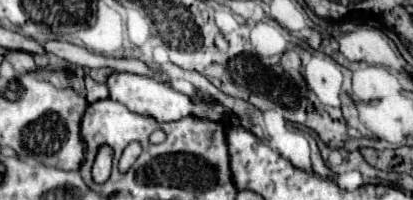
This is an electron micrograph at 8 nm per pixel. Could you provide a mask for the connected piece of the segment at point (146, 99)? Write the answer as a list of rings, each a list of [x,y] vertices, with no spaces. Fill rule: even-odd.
[[[115,73],[115,75],[109,77],[107,87],[109,98],[113,99],[113,101],[123,103],[133,113],[151,115],[151,117],[159,119],[161,123],[165,123],[165,121],[177,121],[177,119],[183,119],[187,115],[199,115],[199,117],[207,117],[207,119],[221,119],[223,117],[223,109],[221,107],[217,107],[217,105],[205,105],[205,103],[195,103],[187,95],[175,91],[171,85],[159,83],[159,81],[155,81],[151,77],[145,77],[145,75]]]

